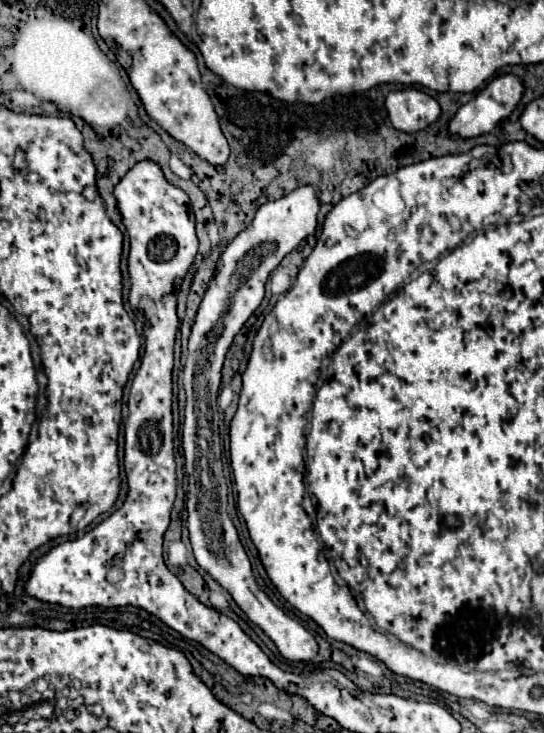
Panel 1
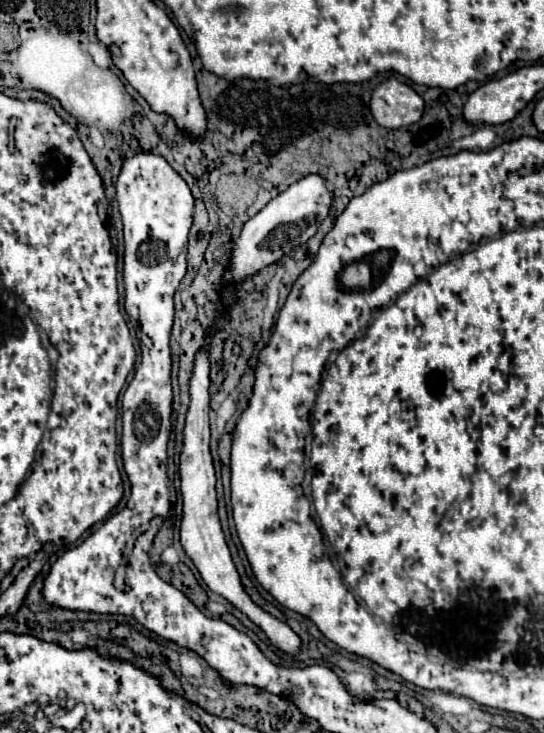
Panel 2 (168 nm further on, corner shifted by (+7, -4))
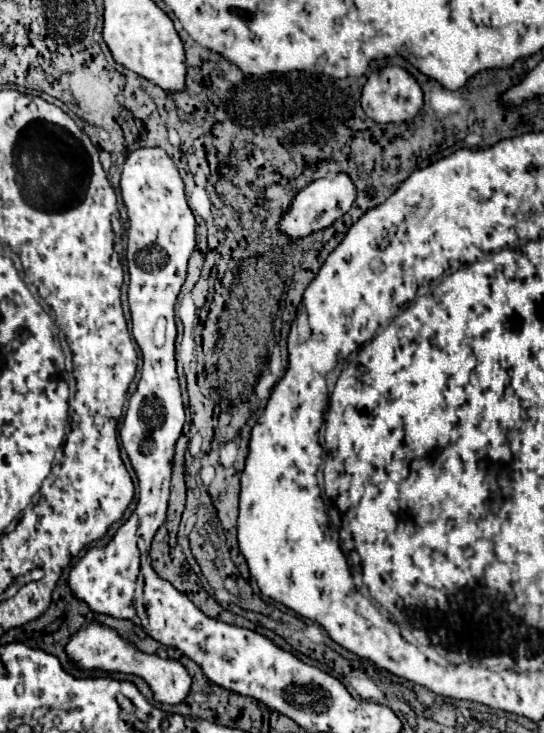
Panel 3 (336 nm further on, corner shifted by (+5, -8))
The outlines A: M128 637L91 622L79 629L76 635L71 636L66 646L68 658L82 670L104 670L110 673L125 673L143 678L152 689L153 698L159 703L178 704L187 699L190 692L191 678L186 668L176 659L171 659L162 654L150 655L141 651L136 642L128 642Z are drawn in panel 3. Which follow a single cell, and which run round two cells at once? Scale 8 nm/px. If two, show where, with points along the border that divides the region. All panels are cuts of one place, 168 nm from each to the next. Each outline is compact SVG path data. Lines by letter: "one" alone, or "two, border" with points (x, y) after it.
A: one

